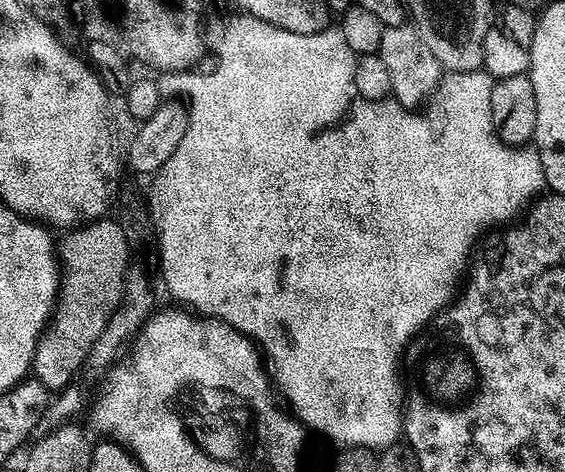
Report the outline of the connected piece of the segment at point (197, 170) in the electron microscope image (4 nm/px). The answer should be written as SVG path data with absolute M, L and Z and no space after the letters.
M239 16L229 19L228 26L225 27L224 34L220 37L220 58L217 59L216 66L209 73L188 71L183 74L184 93L188 96L188 101L186 100L186 108L188 110L186 135L182 135L178 147L174 147L174 155L170 155L170 159L160 169L159 173L151 178L152 194L147 194L146 204L150 210L151 224L154 226L154 237L156 233L156 241L160 244L160 273L164 276L165 287L180 300L177 302L181 306L191 306L197 314L205 317L215 317L218 321L225 321L227 325L234 327L240 333L245 333L247 337L252 338L256 342L257 346L262 350L263 356L270 362L270 373L274 378L275 388L279 390L282 397L282 392L284 392L285 398L283 397L283 400L286 402L287 408L291 410L301 425L307 427L311 432L313 429L314 432L321 433L322 436L329 437L332 441L337 441L337 446L357 445L363 449L379 451L387 447L387 445L397 444L402 437L404 427L403 408L406 400L405 394L402 392L402 358L405 356L410 342L425 326L431 323L434 318L440 316L452 304L457 296L458 286L469 268L468 256L471 255L472 248L476 245L476 240L487 229L492 229L495 225L505 224L504 226L507 226L509 223L515 222L531 206L532 202L545 192L546 186L542 163L535 148L507 145L502 139L498 139L498 135L494 131L492 116L490 115L490 91L492 90L494 79L483 67L471 69L469 73L445 72L441 76L440 84L436 87L436 92L428 98L422 111L413 111L411 108L401 105L395 99L371 101L370 99L362 99L362 95L358 95L358 87L354 87L354 67L356 66L357 56L350 51L350 47L346 47L346 39L342 39L339 28L329 27L321 31L321 33L298 35L294 31L286 31L285 29L274 27L257 17Z

